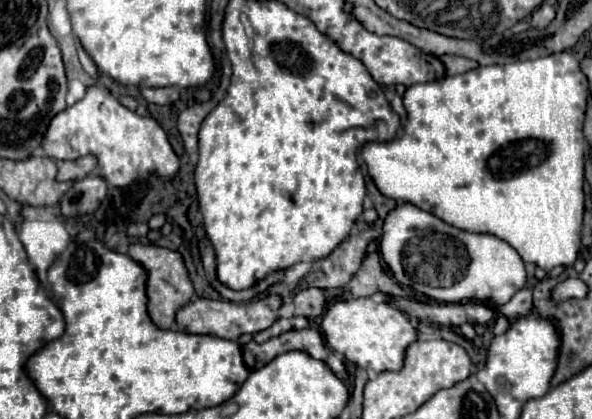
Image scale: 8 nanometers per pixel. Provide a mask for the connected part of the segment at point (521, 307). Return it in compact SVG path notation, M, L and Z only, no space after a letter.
M521 289L519 293L515 293L515 297L511 297L511 301L507 305L497 307L497 311L503 313L507 319L517 319L523 315L529 315L531 309L533 309L533 301L531 301L529 289Z

